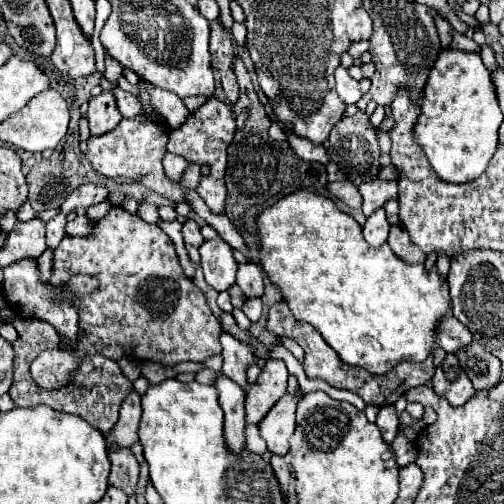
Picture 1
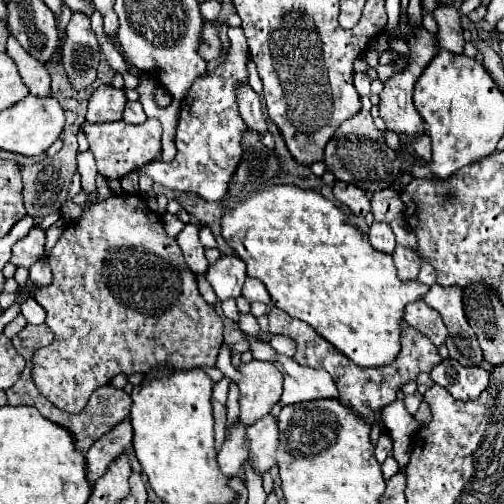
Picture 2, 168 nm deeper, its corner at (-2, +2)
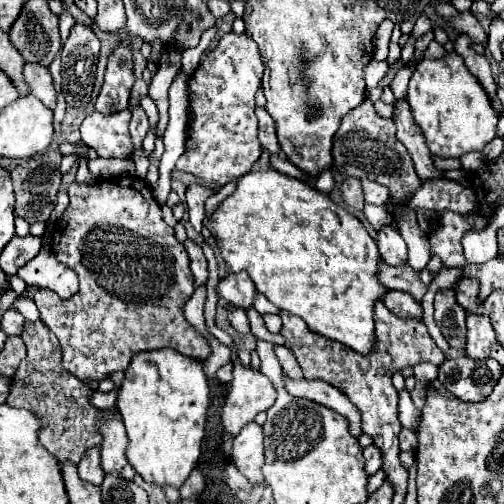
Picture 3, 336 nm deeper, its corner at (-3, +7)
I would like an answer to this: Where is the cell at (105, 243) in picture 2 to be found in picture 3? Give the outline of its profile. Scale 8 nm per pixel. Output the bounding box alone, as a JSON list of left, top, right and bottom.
[33,176,209,380]

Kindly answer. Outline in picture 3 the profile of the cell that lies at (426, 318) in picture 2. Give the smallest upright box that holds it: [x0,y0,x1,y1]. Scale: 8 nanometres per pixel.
[383,290,421,318]

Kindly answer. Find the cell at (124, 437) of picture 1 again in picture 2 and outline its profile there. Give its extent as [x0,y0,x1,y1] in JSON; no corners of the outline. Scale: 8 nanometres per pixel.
[86,417,134,483]

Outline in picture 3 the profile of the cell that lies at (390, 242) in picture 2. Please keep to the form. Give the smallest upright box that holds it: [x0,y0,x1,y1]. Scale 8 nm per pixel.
[377,226,407,266]

